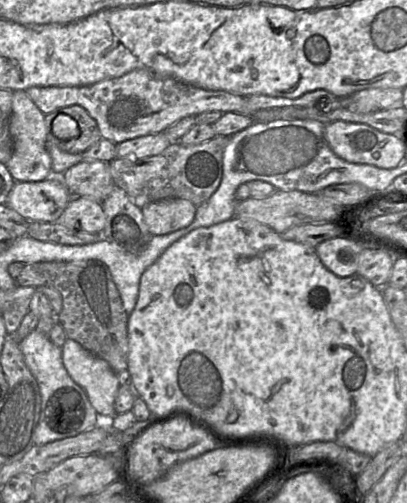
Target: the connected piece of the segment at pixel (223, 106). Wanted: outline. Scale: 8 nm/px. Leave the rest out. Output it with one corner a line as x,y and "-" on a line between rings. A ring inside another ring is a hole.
133,70
82,86
33,86
25,92
45,115
65,106
82,106
96,121
102,138
115,144
164,132
184,117
207,111
246,113
245,97
221,90
207,90
149,70

